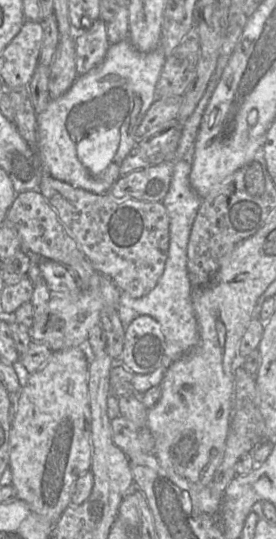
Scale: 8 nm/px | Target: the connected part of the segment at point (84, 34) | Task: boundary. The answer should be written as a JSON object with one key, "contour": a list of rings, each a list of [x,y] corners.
{"contour":[[[102,20],[89,23],[90,27],[84,31],[74,31],[78,75],[84,75],[100,65],[111,45],[107,37],[107,23]]]}

